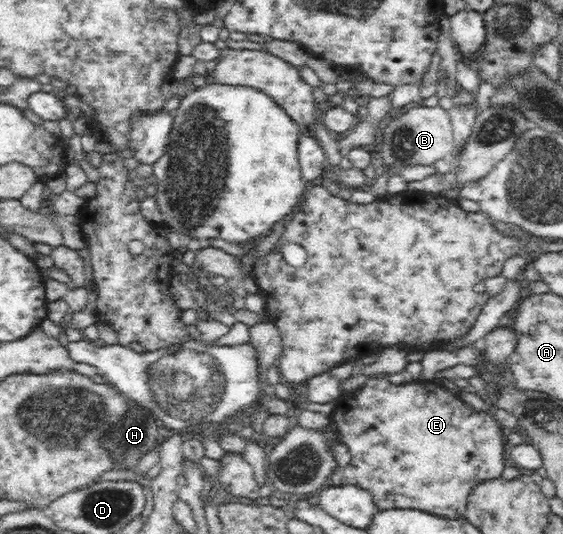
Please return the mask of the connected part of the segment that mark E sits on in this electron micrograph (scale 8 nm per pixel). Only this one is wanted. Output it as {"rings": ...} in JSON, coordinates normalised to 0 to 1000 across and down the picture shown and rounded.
{"rings":[[[659,708],[634,730],[602,743],[586,788],[625,850],[622,873],[599,876],[586,906],[631,908],[650,918],[677,957],[742,955],[780,970],[821,970],[831,921],[847,904],[888,895],[897,875],[892,867],[893,809],[883,783],[863,770],[844,770],[773,713],[702,721]]]}

